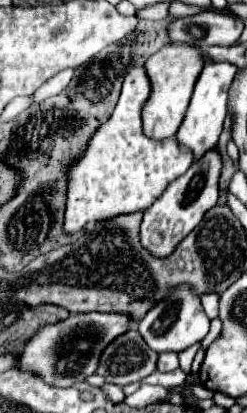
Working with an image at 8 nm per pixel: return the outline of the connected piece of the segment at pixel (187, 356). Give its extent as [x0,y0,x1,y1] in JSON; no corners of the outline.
[180,341,200,373]

